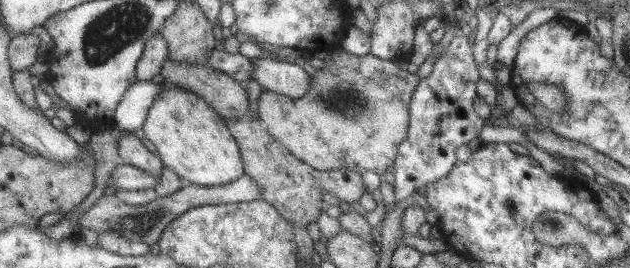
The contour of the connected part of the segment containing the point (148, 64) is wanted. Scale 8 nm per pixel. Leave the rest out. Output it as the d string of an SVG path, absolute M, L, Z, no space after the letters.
M160 31L154 32L150 38L146 38L144 50L136 62L133 80L150 81L154 75L160 73L160 66L166 58L168 58L167 44Z

